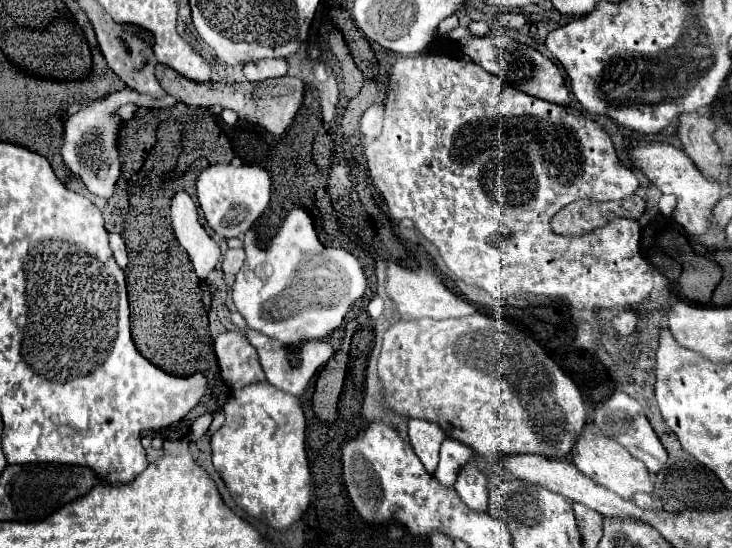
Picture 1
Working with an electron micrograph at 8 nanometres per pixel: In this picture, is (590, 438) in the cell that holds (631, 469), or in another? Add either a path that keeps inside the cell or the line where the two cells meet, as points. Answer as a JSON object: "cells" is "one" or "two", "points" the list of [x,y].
{"cells":"one","points":[[608,457]]}

